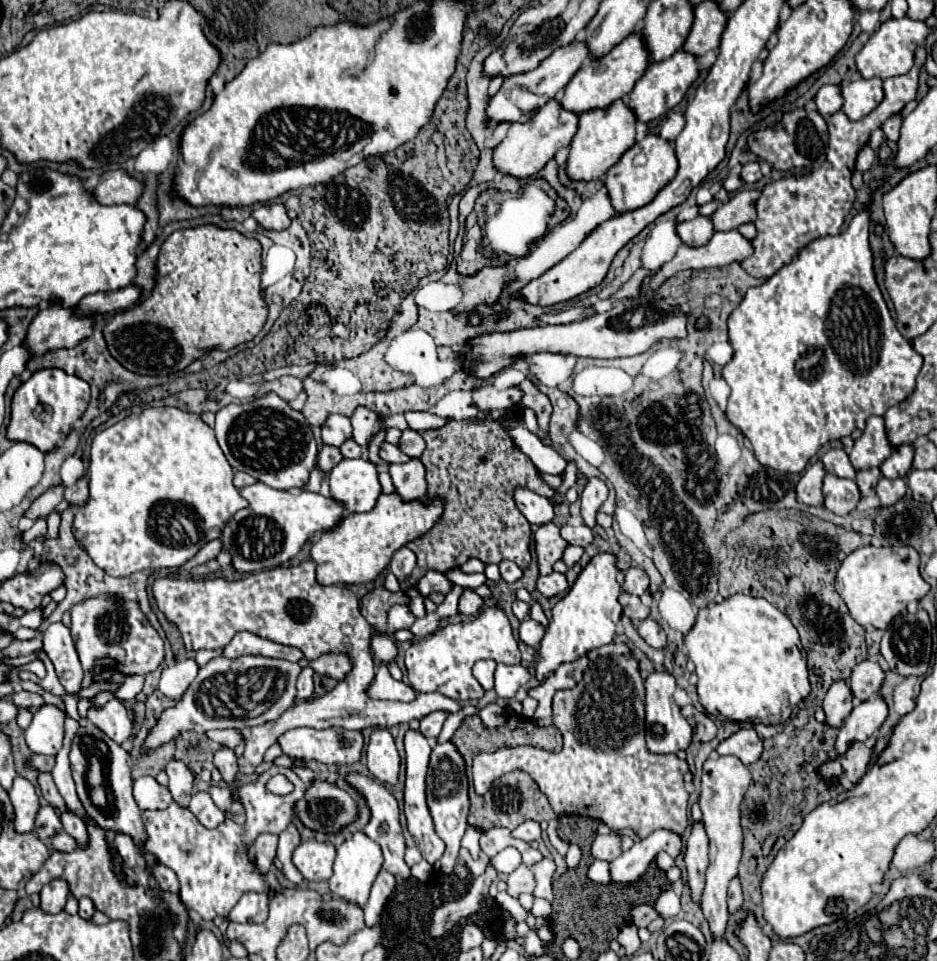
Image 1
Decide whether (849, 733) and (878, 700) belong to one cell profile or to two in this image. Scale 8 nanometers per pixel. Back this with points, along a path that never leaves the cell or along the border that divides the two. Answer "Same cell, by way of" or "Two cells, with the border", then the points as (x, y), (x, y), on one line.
Same cell, by way of (851, 727)

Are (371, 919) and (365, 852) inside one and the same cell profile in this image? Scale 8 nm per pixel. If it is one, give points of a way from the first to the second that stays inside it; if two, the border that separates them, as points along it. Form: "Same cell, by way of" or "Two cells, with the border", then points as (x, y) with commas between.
Two cells, with the border (363, 908), (365, 907), (372, 885), (374, 884), (374, 881), (376, 880), (376, 877), (378, 876), (380, 869), (383, 869)

